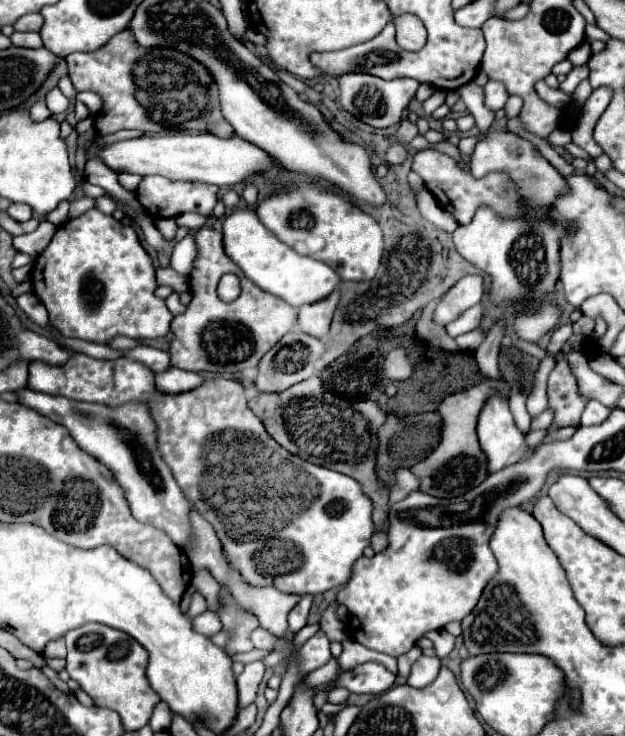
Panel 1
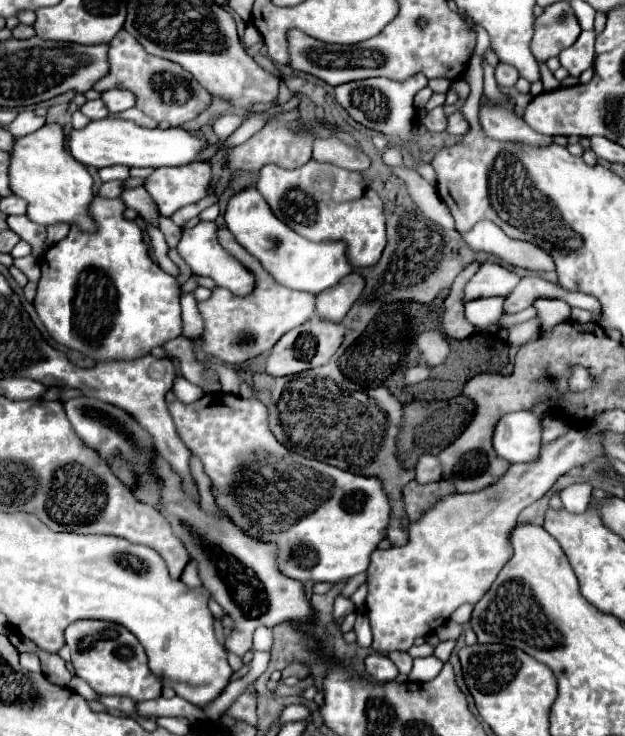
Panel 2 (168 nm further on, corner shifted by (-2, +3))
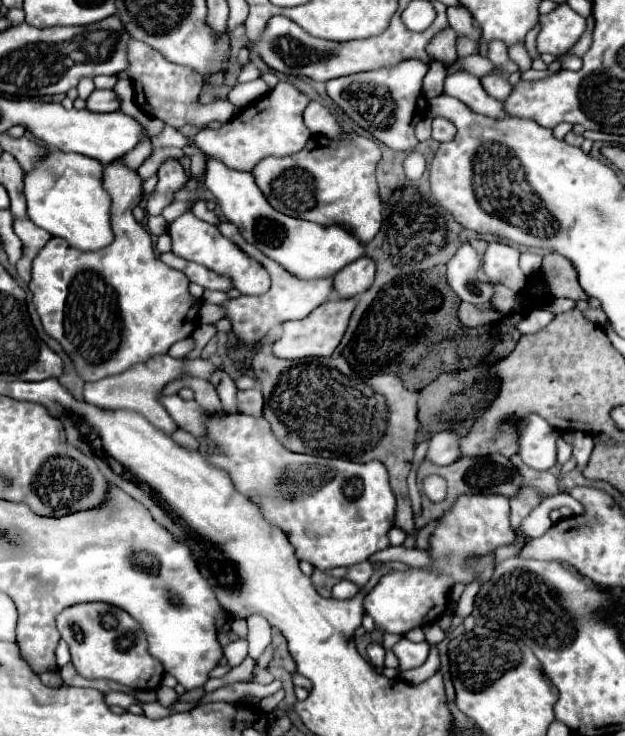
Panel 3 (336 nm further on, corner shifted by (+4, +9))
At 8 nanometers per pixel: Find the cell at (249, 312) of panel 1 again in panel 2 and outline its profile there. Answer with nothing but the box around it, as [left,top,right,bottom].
[198,228,316,364]

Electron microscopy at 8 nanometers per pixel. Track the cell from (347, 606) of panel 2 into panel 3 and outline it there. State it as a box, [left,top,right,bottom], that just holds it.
[332,580,358,600]

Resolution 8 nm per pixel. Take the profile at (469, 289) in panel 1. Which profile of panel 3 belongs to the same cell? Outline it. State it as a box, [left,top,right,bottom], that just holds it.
[484,242,526,292]

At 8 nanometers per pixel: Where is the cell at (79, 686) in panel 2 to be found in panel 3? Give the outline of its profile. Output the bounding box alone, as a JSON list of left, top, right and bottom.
[105,691,142,709]

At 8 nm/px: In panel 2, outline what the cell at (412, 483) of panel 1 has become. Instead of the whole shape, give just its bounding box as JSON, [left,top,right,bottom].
[416,454,442,484]

